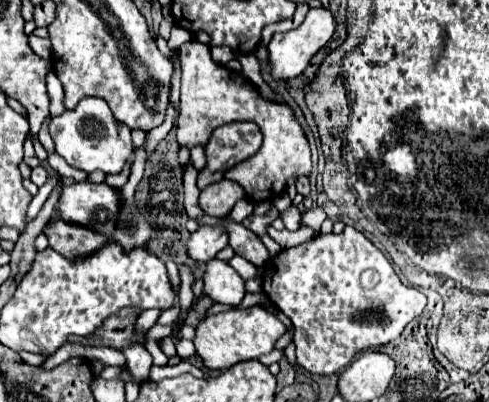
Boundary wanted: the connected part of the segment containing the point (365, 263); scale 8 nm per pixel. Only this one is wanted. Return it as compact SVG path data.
M345 227L339 235L315 235L297 247L283 249L271 259L263 273L263 293L293 321L297 363L305 371L319 375L343 371L343 367L347 367L357 353L397 339L405 325L419 317L425 307L425 295L415 287L405 287L387 257L355 227Z

